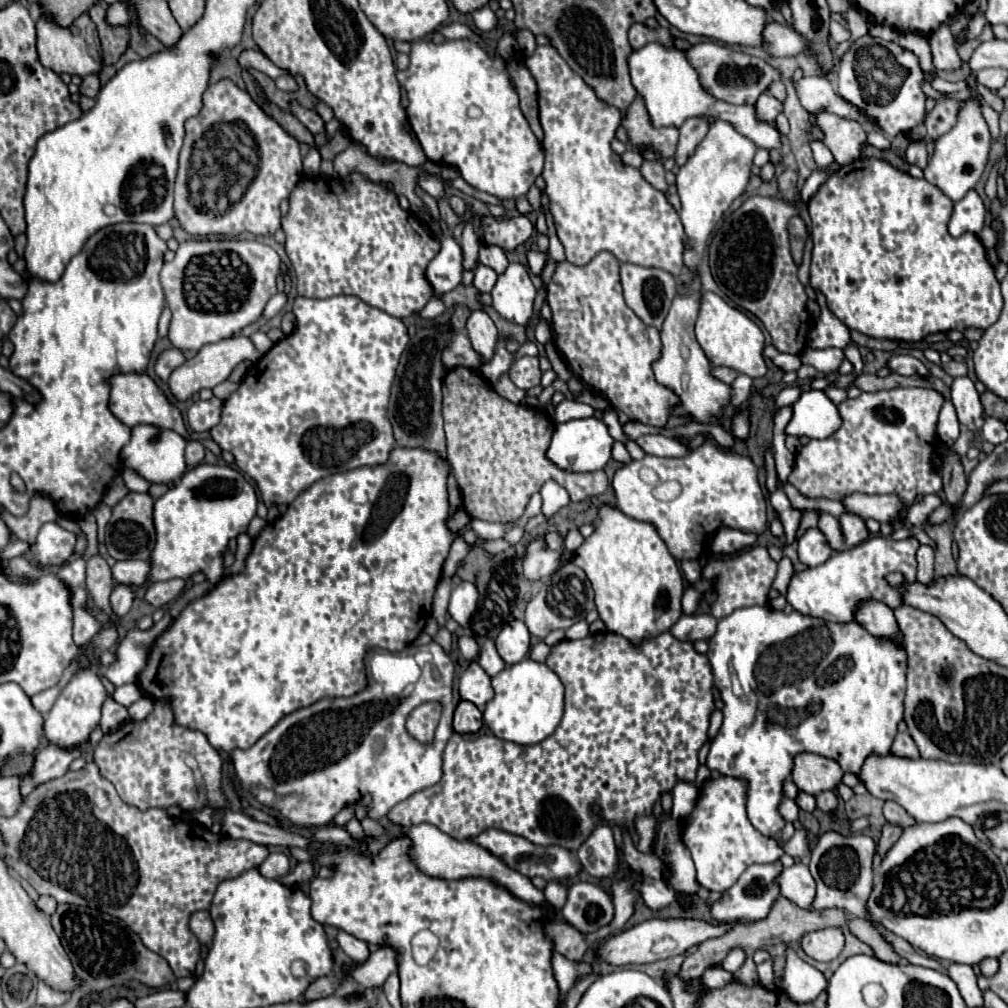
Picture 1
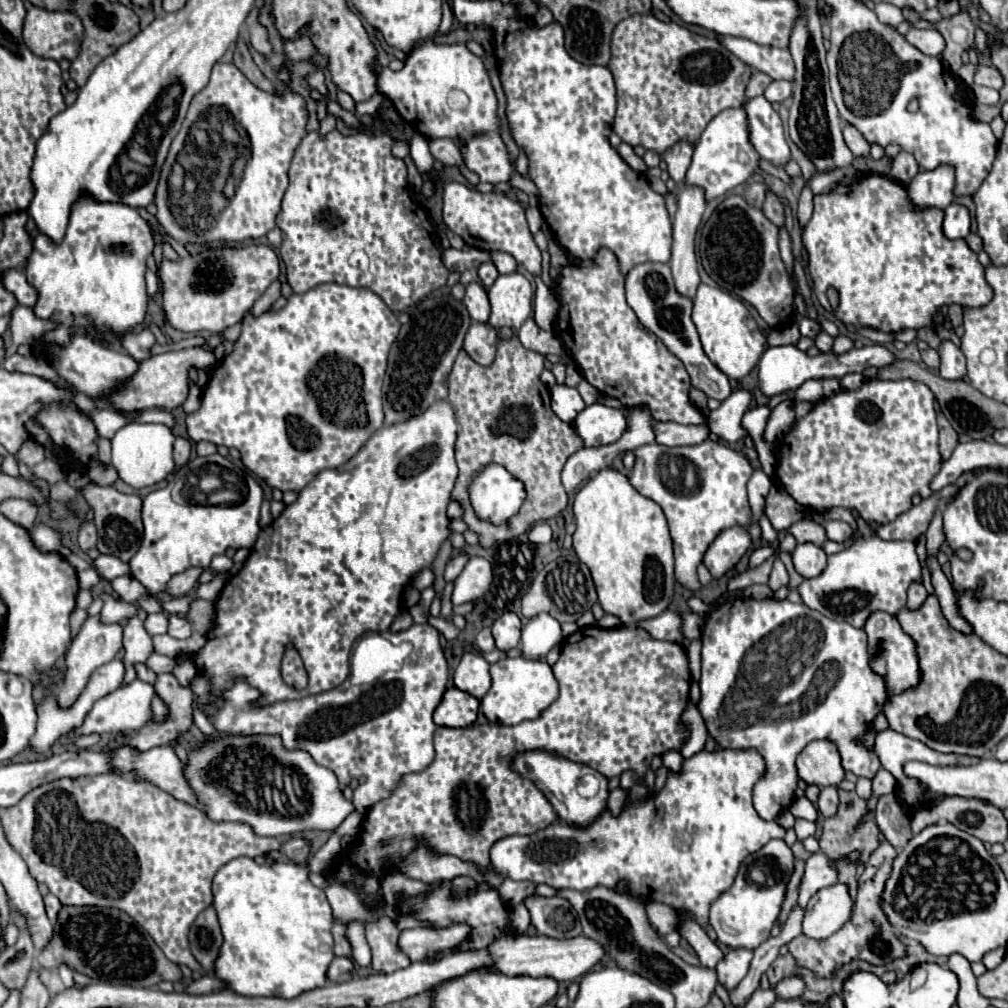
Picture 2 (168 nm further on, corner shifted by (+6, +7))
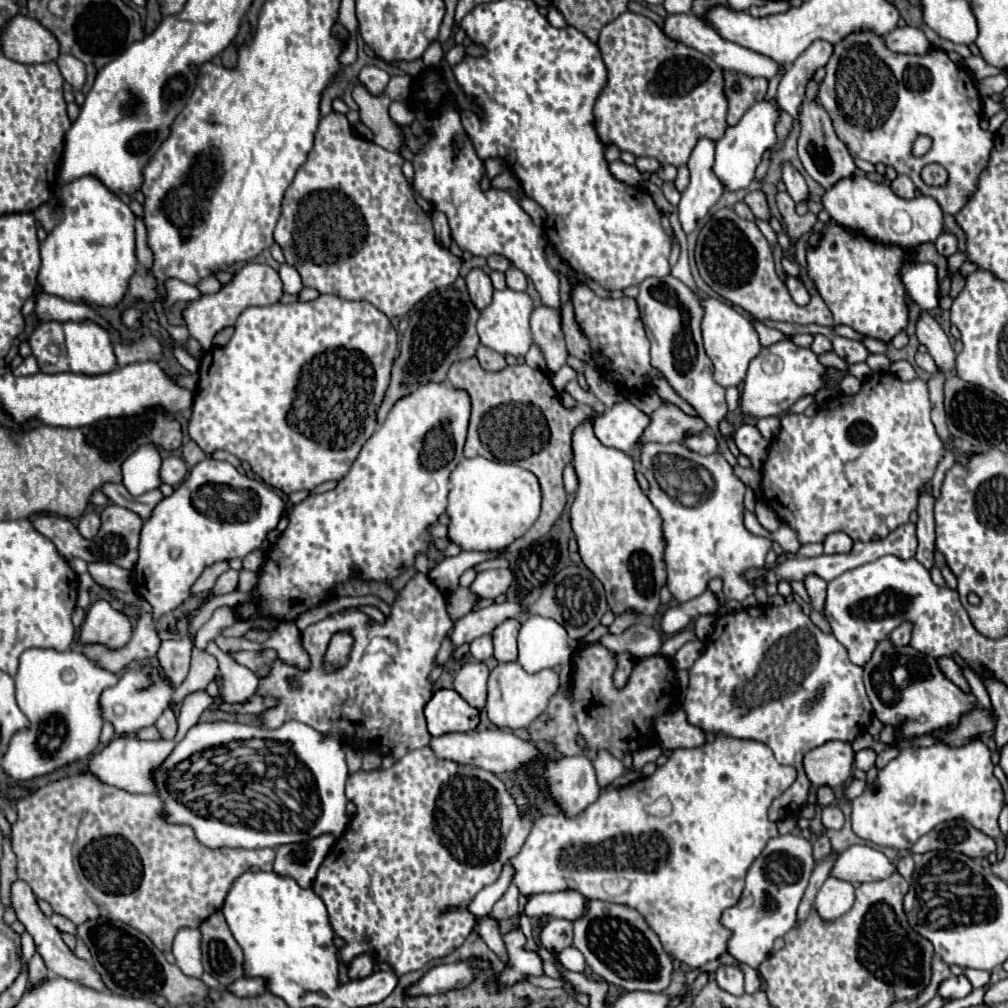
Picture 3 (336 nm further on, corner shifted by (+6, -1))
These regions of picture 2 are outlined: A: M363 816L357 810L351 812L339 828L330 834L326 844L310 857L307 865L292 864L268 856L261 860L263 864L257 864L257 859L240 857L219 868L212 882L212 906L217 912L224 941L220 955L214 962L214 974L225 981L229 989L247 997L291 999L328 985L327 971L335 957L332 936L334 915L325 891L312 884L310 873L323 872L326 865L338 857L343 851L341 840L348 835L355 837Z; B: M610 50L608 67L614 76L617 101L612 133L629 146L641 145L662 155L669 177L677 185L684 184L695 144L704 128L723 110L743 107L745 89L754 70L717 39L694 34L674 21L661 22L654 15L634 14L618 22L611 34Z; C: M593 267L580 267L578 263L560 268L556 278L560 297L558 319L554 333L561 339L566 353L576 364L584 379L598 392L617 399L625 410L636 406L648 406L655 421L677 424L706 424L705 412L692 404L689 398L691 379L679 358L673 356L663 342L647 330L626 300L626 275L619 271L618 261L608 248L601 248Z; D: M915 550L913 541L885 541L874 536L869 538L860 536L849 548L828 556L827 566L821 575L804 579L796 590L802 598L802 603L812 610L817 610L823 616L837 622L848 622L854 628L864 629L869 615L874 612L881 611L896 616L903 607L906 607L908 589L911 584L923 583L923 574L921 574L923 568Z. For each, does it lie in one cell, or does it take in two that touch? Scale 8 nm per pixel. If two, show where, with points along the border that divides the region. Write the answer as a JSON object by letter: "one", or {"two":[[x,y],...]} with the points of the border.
{"A":"one","B":{"two":[[694,146],[686,141],[678,141],[661,154]]},"C":"one","D":"one"}

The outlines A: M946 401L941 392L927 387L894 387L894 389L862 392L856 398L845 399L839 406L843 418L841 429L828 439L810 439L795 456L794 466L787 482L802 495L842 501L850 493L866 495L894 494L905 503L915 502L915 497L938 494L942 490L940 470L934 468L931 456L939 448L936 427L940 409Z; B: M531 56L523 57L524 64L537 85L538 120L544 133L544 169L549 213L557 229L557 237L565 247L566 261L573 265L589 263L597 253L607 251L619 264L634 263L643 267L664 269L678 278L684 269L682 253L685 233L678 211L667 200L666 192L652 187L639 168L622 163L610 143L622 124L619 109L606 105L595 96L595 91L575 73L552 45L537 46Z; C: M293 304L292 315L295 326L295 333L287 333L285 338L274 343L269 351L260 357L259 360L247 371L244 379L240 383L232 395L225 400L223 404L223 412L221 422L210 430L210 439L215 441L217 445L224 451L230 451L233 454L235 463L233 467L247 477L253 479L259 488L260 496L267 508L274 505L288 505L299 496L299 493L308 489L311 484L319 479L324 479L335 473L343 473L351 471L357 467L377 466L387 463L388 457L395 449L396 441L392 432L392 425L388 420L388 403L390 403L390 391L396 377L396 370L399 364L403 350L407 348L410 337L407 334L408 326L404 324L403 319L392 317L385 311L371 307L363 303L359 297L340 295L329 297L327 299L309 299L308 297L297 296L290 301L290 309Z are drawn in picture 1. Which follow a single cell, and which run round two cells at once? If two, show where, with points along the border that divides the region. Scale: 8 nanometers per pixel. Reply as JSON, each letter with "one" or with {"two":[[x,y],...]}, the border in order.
{"A":"one","B":"one","C":"one"}

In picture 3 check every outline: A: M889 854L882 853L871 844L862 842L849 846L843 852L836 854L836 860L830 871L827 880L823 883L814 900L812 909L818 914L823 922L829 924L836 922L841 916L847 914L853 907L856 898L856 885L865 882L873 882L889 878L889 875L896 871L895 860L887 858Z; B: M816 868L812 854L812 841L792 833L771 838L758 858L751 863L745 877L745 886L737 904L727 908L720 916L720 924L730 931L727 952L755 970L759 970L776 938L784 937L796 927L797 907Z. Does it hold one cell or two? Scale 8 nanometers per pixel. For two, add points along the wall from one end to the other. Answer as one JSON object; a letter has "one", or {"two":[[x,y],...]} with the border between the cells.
{"A":{"two":[[828,877],[836,877],[856,884]]},"B":"one"}

